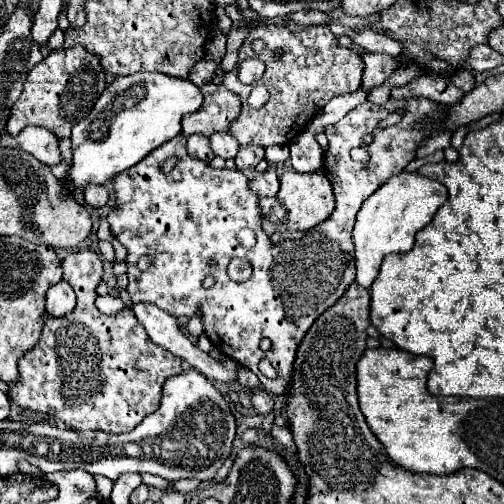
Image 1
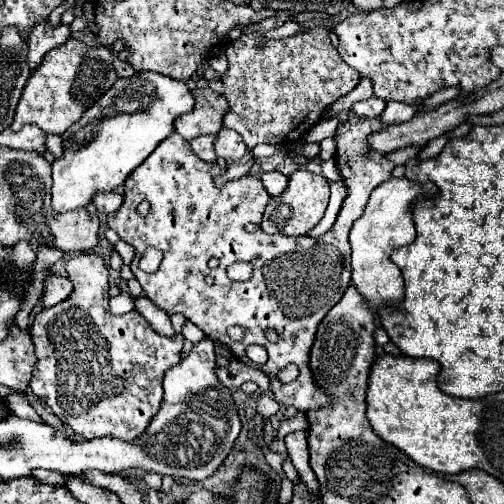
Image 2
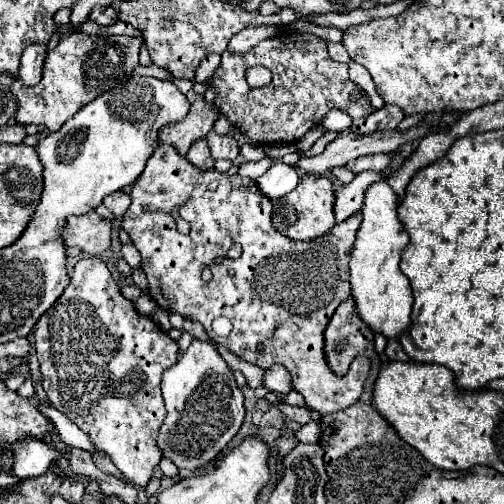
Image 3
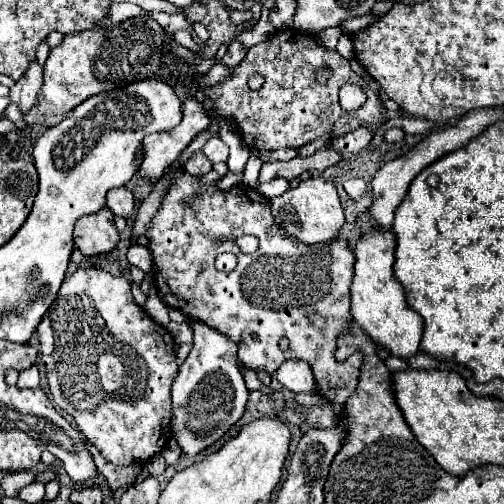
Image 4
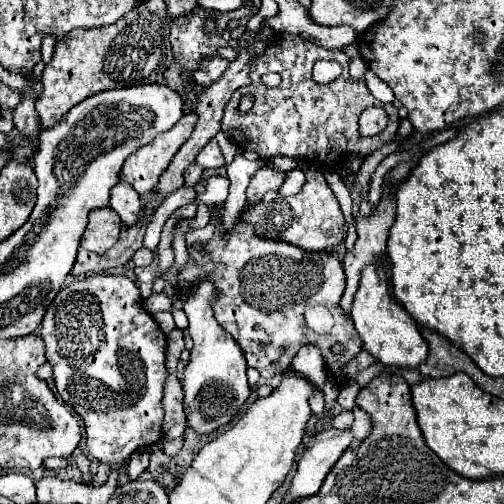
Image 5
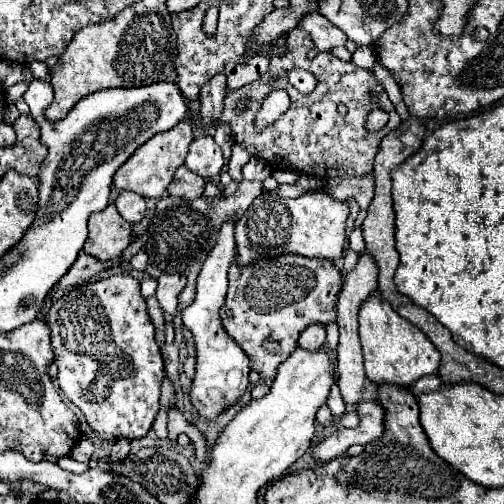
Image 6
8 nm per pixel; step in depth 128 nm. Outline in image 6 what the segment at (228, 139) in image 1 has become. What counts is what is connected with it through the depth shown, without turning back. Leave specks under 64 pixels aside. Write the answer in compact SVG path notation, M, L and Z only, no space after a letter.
M210 134L198 136L190 144L184 164L188 170L200 174L202 178L216 178L216 176L220 176L220 170L224 166L222 150Z

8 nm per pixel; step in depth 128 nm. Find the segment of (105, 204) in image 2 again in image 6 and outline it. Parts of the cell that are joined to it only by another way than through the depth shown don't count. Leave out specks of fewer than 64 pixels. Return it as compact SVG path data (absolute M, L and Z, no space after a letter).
M120 192L116 198L116 208L128 222L136 224L146 214L146 200L136 192Z

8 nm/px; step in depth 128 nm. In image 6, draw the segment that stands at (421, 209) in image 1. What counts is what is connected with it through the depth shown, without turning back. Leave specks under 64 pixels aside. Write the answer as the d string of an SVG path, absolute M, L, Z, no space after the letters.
M380 292L370 296L358 314L360 342L364 350L364 368L368 380L376 384L396 384L408 388L428 374L436 374L440 366L440 352L434 344L408 320L400 318L392 306L380 298Z

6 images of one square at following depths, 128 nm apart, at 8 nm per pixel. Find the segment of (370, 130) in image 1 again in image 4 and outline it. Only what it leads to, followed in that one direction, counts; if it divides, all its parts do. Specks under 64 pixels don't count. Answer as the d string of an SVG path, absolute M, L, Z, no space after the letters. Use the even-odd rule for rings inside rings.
M178 172L172 188L168 190L168 198L164 198L162 210L154 216L146 236L150 238L150 252L154 258L154 274L156 274L156 288L164 304L170 308L182 310L186 316L206 322L208 326L216 328L218 332L226 334L238 344L238 358L246 368L264 370L274 374L284 360L290 358L304 358L312 364L318 394L324 396L330 404L344 404L348 396L356 390L362 366L362 354L354 352L346 362L338 364L334 360L334 344L336 338L352 328L350 316L350 286L354 276L354 254L344 240L334 240L328 244L314 244L304 246L294 236L286 234L280 228L272 214L268 200L248 186L234 186L226 192L214 188L214 184L198 184L198 178ZM244 234L254 234L260 240L260 246L254 254L242 254L236 238ZM222 252L232 252L238 256L238 264L234 272L224 274L214 268L214 258ZM316 310L316 314L324 316L324 326L314 328L308 314ZM286 336L290 342L290 350L282 352L278 340Z

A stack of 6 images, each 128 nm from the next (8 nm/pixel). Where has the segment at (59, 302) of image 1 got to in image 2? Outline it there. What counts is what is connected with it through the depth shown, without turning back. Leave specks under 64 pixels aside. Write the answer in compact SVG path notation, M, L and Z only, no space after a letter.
M46 272L44 278L44 294L42 294L42 308L50 308L56 306L58 302L66 300L72 292L72 284L68 278L62 278L54 272Z

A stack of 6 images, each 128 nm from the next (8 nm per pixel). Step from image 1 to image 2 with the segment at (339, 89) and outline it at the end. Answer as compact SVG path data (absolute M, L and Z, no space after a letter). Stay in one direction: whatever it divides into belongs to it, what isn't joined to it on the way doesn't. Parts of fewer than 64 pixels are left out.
M326 26L304 34L268 40L262 34L244 34L228 44L228 70L222 74L228 112L224 126L236 130L248 148L256 144L298 142L326 110L360 80L330 42Z

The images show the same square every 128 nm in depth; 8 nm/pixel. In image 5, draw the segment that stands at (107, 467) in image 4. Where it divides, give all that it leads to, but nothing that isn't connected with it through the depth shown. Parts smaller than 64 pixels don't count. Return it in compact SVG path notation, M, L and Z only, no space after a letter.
M136 450L130 460L128 460L128 476L138 478L148 466L148 452L146 450Z

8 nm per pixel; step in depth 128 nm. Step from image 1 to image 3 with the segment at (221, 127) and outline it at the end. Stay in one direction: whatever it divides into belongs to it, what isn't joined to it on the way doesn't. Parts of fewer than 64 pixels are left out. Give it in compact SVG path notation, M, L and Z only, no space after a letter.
M190 90L186 98L190 102L190 112L180 122L168 124L160 130L160 142L174 146L182 156L188 152L192 142L204 138L212 130L212 124L216 120L216 110L204 104L202 94Z

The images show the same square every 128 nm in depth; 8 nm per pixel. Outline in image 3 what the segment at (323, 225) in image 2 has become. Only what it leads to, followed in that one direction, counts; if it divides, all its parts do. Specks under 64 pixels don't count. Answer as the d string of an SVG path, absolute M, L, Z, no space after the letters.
M360 172L350 184L342 186L342 190L336 192L336 220L338 222L344 222L356 212L360 212L364 192L376 180L382 180L380 172Z

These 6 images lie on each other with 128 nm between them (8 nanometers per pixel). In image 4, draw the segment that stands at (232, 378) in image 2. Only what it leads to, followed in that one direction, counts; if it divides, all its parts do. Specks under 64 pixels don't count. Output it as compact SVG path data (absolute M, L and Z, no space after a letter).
M288 360L276 370L278 382L294 394L316 394L316 378L306 360Z

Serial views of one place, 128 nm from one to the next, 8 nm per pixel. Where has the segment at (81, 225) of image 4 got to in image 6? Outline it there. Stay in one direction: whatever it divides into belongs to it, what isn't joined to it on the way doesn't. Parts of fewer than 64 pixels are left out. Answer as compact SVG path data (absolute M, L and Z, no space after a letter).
M108 204L102 212L94 212L90 226L90 256L98 260L118 258L132 242L132 224L122 218L116 204Z

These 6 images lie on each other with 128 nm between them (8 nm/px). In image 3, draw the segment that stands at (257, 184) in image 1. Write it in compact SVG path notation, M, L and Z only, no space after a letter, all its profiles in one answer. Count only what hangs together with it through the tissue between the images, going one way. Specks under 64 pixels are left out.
M272 164L266 174L262 174L258 180L258 188L270 198L282 198L288 192L294 190L294 186L300 182L300 176L294 166L288 164Z

